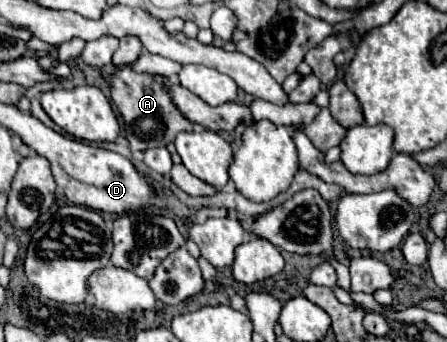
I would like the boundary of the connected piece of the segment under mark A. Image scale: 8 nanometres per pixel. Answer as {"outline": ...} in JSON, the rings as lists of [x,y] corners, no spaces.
{"outline":[[[130,65],[120,67],[114,73],[114,81],[110,85],[110,95],[116,107],[124,117],[126,139],[130,141],[132,151],[144,151],[150,147],[166,147],[176,139],[180,131],[192,131],[192,123],[178,111],[166,85],[156,81],[152,73],[136,73]]]}

